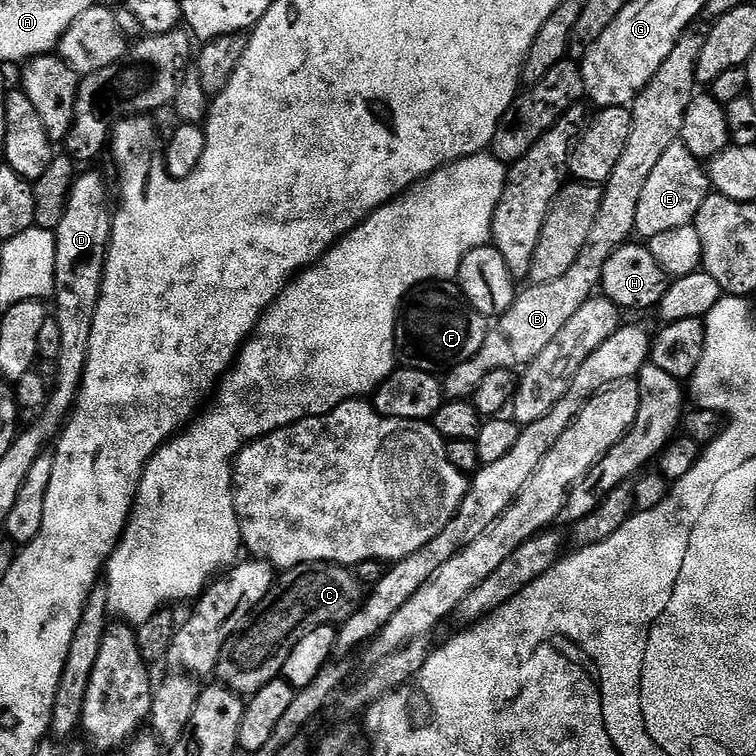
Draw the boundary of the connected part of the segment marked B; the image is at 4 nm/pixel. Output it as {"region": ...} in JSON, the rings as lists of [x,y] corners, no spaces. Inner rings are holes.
{"region":[[[692,35],[681,36],[680,41],[674,46],[674,50],[670,50],[666,62],[662,62],[662,66],[658,66],[658,74],[654,74],[652,81],[632,101],[630,105],[632,125],[630,126],[630,138],[626,142],[626,150],[622,150],[622,158],[618,158],[618,166],[614,166],[614,174],[610,174],[607,184],[603,185],[604,197],[600,203],[598,218],[594,222],[593,228],[590,229],[590,238],[586,238],[586,246],[582,246],[582,254],[578,254],[578,258],[574,258],[574,266],[570,266],[570,270],[566,270],[566,274],[562,274],[562,278],[554,278],[554,282],[546,282],[545,284],[532,284],[525,292],[523,289],[517,295],[510,310],[506,310],[506,314],[499,316],[495,323],[489,327],[486,342],[482,342],[482,350],[478,350],[478,354],[474,354],[474,358],[466,358],[466,362],[448,369],[442,380],[447,399],[469,399],[474,394],[474,390],[478,390],[478,385],[482,383],[482,378],[486,378],[486,374],[503,368],[523,370],[530,362],[534,362],[534,358],[538,358],[538,354],[542,354],[542,350],[546,350],[547,344],[561,332],[562,326],[566,326],[566,322],[570,322],[570,318],[574,318],[575,312],[600,288],[602,270],[606,266],[610,254],[614,254],[616,248],[622,247],[623,244],[627,244],[633,239],[636,230],[636,215],[638,214],[638,198],[642,198],[642,186],[646,186],[646,178],[650,178],[654,166],[658,166],[658,158],[662,158],[666,146],[677,143],[684,115],[698,88],[696,67],[698,66],[698,54],[702,54],[704,36]]]}

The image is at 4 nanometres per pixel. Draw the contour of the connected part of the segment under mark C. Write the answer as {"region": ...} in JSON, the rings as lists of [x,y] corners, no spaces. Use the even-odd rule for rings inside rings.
{"region":[[[299,564],[297,568],[281,571],[275,577],[275,584],[266,594],[266,598],[261,600],[256,609],[248,616],[247,627],[229,637],[222,646],[214,671],[215,678],[220,679],[217,681],[223,687],[229,688],[231,692],[235,692],[241,698],[253,696],[255,692],[262,690],[262,686],[266,686],[283,673],[286,658],[290,658],[290,650],[294,650],[294,646],[298,646],[298,642],[307,632],[323,624],[333,626],[343,624],[346,618],[350,618],[350,614],[354,614],[357,608],[363,605],[365,599],[366,588],[360,584],[353,569],[343,564]]]}

